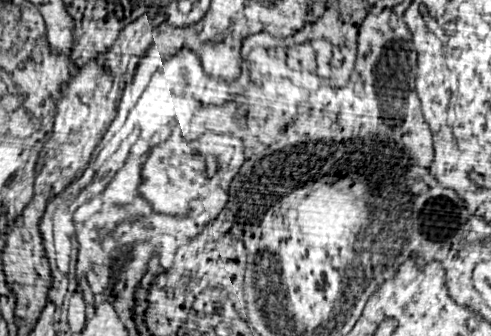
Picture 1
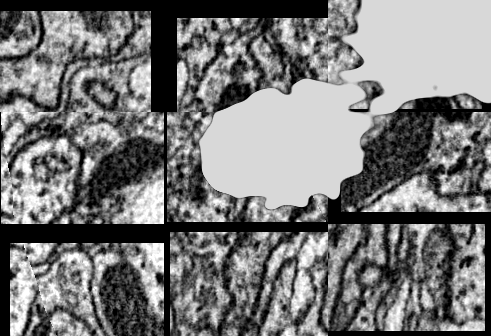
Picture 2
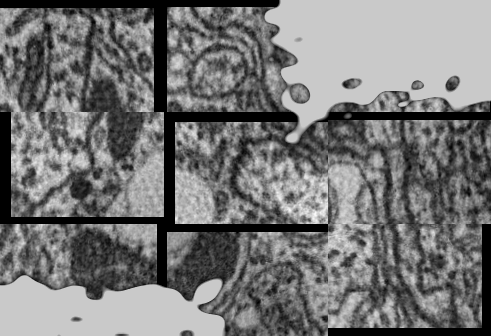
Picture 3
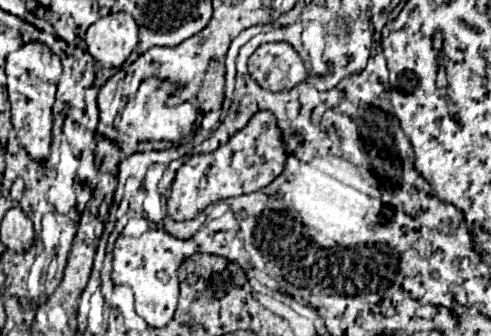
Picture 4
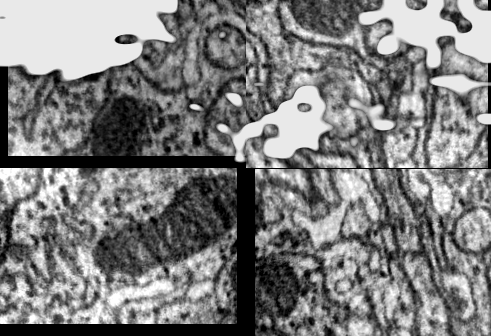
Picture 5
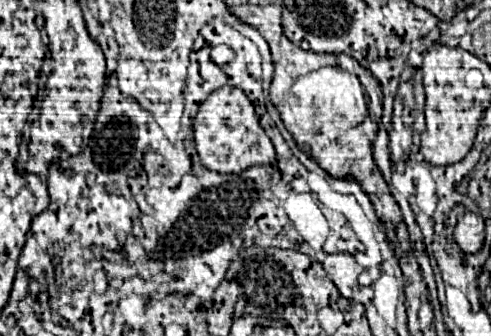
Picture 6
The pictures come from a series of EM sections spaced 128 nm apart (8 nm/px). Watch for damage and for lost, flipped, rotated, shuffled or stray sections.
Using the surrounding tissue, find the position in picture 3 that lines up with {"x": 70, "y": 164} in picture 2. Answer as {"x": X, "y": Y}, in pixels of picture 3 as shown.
{"x": 272, "y": 164}

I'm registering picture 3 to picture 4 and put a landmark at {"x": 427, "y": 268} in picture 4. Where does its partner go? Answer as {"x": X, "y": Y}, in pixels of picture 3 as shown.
{"x": 53, "y": 272}

